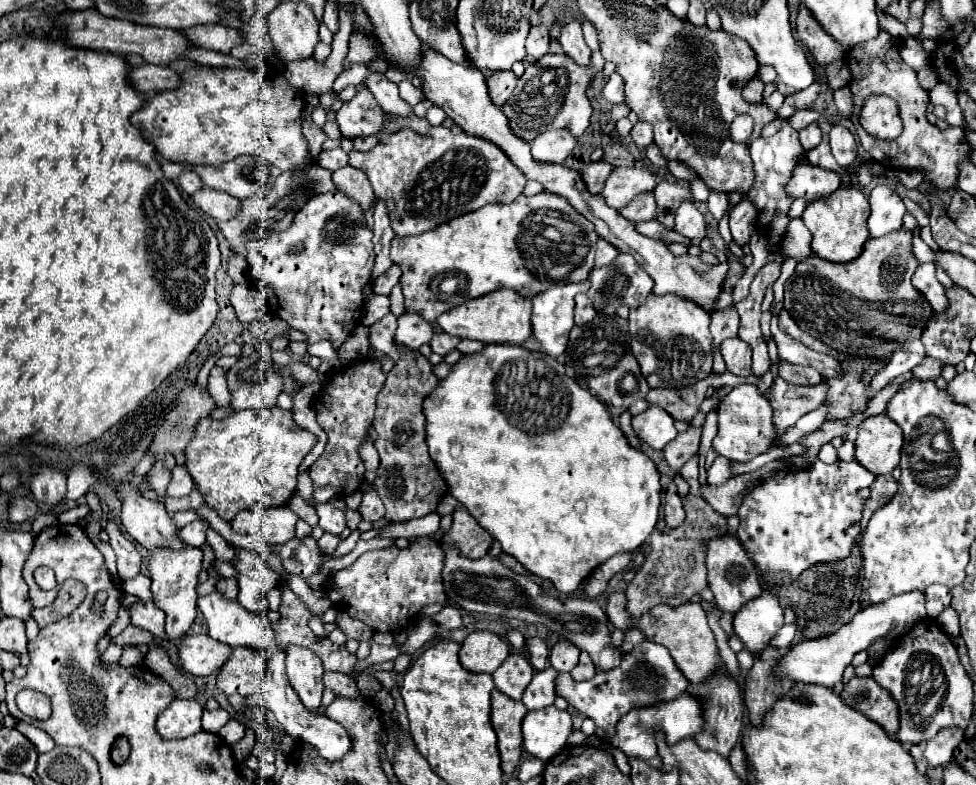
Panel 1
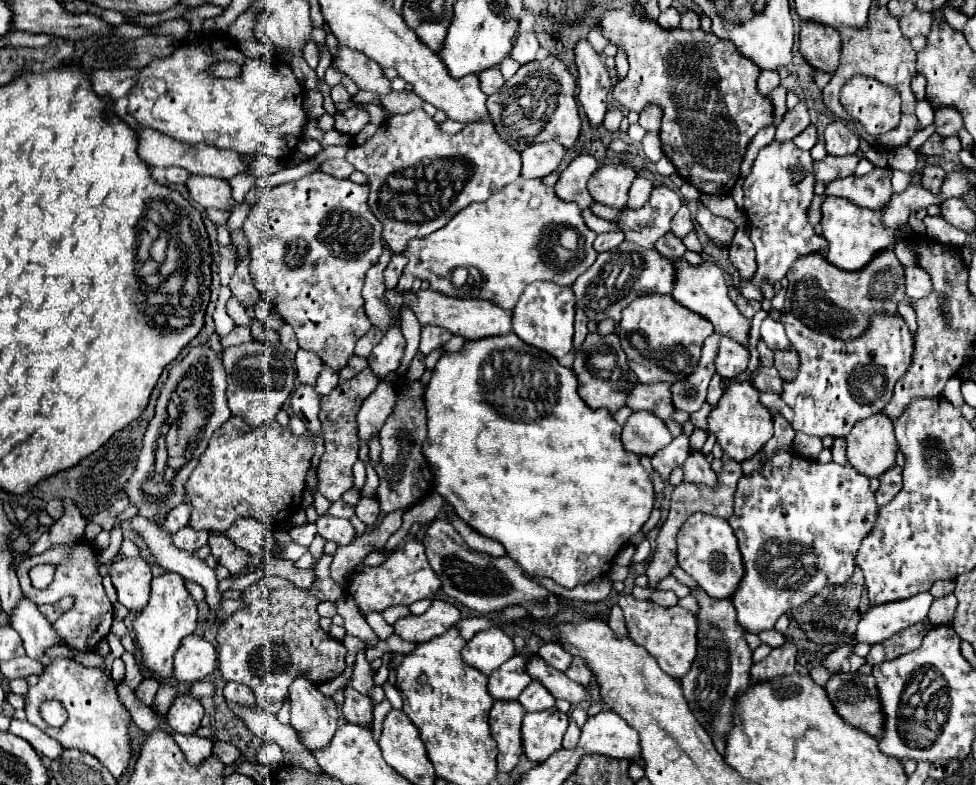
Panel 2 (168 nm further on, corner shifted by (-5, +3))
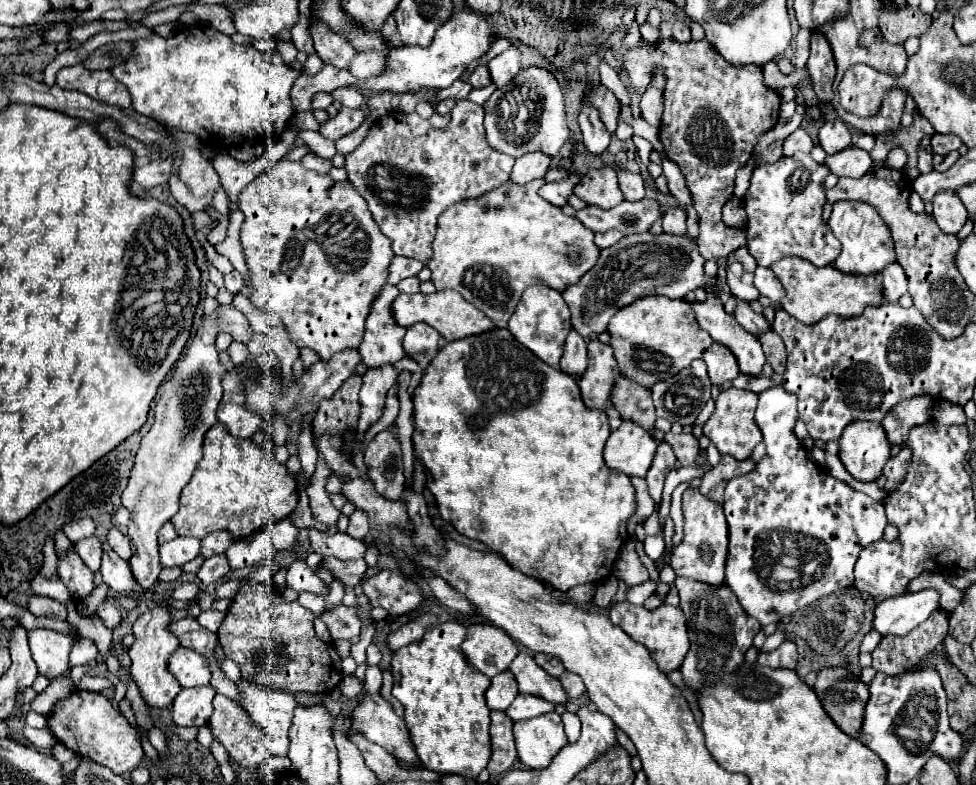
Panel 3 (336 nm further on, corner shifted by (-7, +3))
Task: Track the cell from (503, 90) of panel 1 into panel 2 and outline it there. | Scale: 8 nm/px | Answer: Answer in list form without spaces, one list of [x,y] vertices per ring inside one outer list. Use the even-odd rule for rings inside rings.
[[[498,67],[484,69],[484,71],[478,75],[478,79],[480,79],[480,87],[482,87],[482,91],[484,91],[486,95],[498,93],[498,89],[504,85],[504,77],[502,77],[502,73],[500,73]]]

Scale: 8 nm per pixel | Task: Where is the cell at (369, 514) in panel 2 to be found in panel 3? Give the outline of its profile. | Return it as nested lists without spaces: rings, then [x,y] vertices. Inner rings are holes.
[[[354,511],[350,515],[350,525],[346,529],[348,535],[356,537],[356,539],[364,539],[370,531],[370,521],[368,521],[368,513],[360,513],[360,511]]]

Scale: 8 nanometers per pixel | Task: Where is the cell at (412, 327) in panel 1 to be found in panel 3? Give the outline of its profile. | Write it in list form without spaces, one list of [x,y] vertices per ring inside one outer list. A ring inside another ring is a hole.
[[[384,365],[376,369],[368,369],[364,373],[364,385],[360,389],[360,419],[358,419],[358,441],[364,439],[364,433],[376,423],[384,411],[384,399],[390,387],[396,385],[400,371],[394,365]]]

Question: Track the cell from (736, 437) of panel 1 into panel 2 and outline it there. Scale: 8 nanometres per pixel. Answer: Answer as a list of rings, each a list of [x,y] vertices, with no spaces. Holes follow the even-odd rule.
[[[750,381],[730,383],[724,389],[718,405],[708,415],[708,431],[716,435],[718,445],[730,459],[742,463],[756,455],[772,437],[772,413],[760,403],[760,393],[752,387]]]

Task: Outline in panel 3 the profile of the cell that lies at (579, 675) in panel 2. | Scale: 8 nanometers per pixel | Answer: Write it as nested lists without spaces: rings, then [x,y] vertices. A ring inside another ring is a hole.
[[[564,671],[564,673],[560,675],[560,681],[562,681],[564,689],[568,691],[570,699],[578,699],[578,697],[582,697],[584,691],[586,691],[586,689],[584,689],[584,683],[580,681],[580,677],[576,677],[576,673]]]

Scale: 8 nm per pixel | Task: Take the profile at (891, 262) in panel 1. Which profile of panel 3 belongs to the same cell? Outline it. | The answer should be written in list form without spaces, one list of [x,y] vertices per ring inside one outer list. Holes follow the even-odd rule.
[[[794,257],[780,259],[770,267],[776,277],[780,277],[786,299],[782,299],[782,307],[786,313],[796,317],[798,321],[806,325],[814,325],[826,315],[838,315],[838,317],[860,317],[860,313],[868,305],[882,305],[882,289],[880,289],[880,273],[872,275],[846,275],[834,269],[832,265],[816,267],[810,261],[800,261]]]

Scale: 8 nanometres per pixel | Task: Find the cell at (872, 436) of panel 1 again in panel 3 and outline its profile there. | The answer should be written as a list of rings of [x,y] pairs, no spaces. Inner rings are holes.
[[[852,421],[838,443],[844,467],[858,481],[876,481],[892,451],[884,427],[872,421]]]

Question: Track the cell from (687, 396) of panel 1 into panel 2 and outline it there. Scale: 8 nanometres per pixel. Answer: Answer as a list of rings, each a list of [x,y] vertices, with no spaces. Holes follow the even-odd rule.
[[[636,383],[628,393],[626,405],[632,411],[650,411],[662,421],[668,421],[674,413],[674,405],[670,405],[670,385],[662,383]]]

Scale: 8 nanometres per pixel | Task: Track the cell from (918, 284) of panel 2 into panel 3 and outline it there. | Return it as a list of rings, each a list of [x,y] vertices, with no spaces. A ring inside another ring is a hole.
[[[896,263],[888,265],[882,271],[882,285],[884,285],[884,297],[888,303],[898,303],[898,299],[906,293],[908,289],[908,277],[904,277],[904,269]]]

